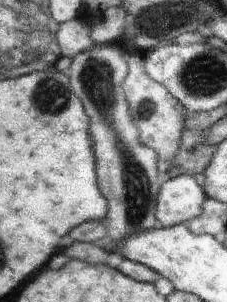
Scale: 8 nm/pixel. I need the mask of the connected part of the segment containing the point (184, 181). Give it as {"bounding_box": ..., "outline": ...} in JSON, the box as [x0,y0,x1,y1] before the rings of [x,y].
{"bounding_box":[156,174,205,227],"outline":[[[179,174],[164,181],[156,202],[156,219],[163,227],[172,227],[201,214],[205,194],[190,174]]]}

